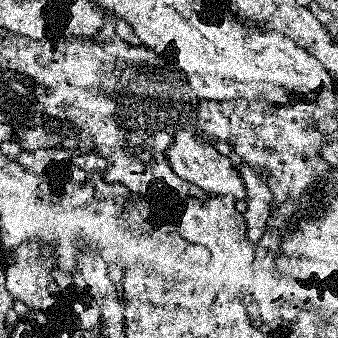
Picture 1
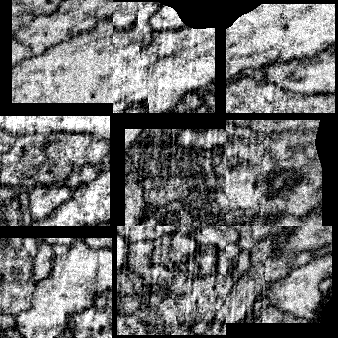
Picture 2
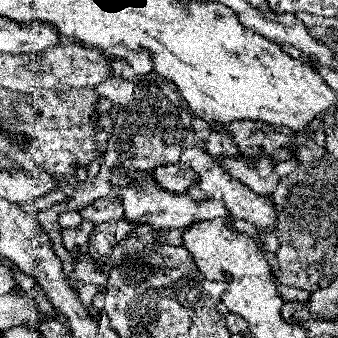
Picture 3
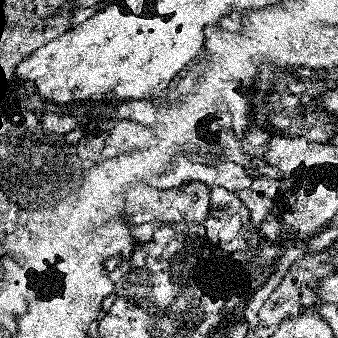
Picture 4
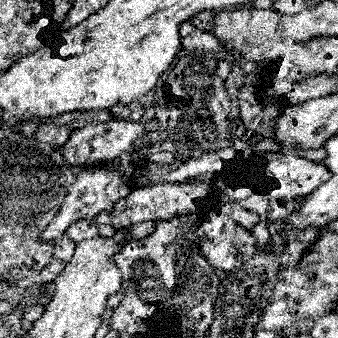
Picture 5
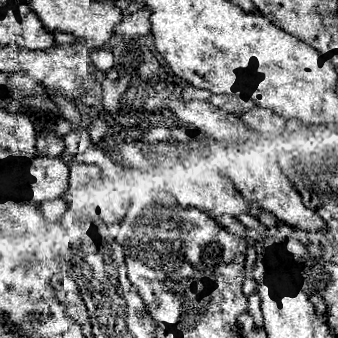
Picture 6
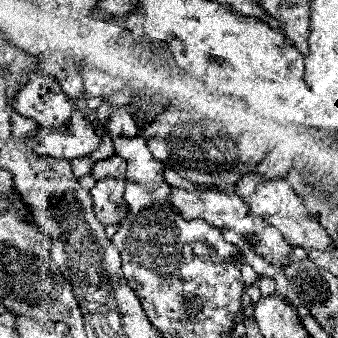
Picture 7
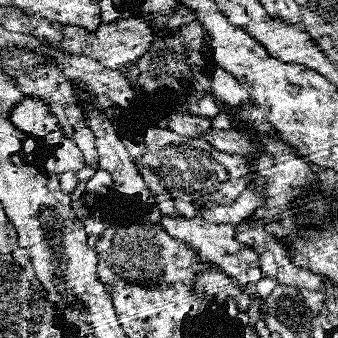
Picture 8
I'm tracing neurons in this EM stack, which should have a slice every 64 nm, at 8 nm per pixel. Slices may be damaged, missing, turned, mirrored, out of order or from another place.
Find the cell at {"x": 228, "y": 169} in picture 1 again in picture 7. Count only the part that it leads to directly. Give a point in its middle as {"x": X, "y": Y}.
{"x": 280, "y": 207}

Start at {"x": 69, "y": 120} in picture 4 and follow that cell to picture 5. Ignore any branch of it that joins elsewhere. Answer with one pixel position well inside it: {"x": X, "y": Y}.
{"x": 54, "y": 134}

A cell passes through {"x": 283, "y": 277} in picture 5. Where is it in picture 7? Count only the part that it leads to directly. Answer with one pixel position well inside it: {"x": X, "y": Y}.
{"x": 16, "y": 259}

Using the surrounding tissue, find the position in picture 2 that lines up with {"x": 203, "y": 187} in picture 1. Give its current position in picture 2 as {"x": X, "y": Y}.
{"x": 98, "y": 221}

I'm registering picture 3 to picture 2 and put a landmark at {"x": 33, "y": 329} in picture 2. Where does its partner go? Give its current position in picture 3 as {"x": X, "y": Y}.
{"x": 264, "y": 302}

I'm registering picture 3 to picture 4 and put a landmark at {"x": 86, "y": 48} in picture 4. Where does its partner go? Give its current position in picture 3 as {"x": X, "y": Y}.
{"x": 274, "y": 77}

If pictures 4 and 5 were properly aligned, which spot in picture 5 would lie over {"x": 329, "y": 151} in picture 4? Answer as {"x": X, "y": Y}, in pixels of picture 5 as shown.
{"x": 314, "y": 164}

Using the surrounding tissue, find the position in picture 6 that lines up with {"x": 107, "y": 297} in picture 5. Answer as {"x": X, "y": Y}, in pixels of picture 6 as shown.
{"x": 249, "y": 282}

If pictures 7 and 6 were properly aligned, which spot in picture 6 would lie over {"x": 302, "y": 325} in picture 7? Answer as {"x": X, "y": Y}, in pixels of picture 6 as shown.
{"x": 308, "y": 315}

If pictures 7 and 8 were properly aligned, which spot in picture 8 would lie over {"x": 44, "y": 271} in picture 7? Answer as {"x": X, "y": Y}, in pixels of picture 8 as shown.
{"x": 25, "y": 283}

